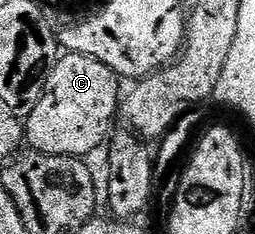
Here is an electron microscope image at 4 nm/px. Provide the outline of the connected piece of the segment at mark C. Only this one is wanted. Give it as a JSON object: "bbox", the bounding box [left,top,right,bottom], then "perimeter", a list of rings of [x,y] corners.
{"bbox":[24,52,122,159],"perimeter":[[[69,52],[63,56],[43,78],[40,98],[24,121],[24,135],[35,152],[84,159],[100,144],[101,148],[109,136],[108,124],[115,113],[117,116],[122,101],[122,81],[113,69],[106,67],[106,63],[98,63],[98,59]]]}

